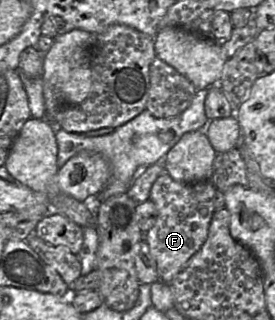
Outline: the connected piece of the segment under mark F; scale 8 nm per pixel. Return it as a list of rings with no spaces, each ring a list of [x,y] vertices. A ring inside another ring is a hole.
[[[166,171],[153,183],[149,199],[155,204],[157,218],[153,227],[144,235],[144,240],[156,261],[159,281],[170,283],[206,241],[216,210],[215,191],[211,180],[182,183],[174,180]]]

